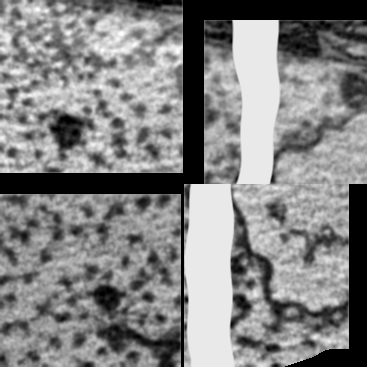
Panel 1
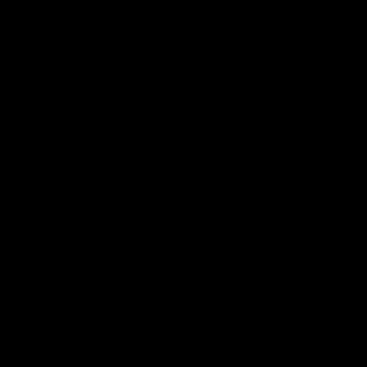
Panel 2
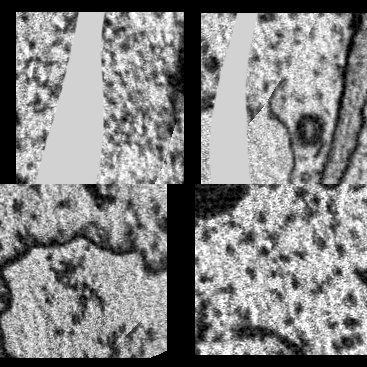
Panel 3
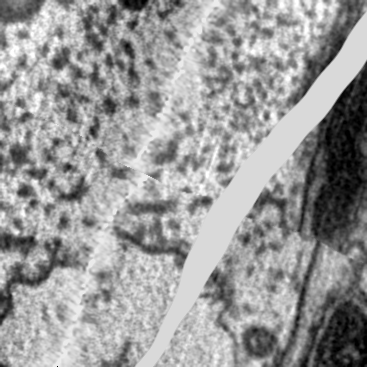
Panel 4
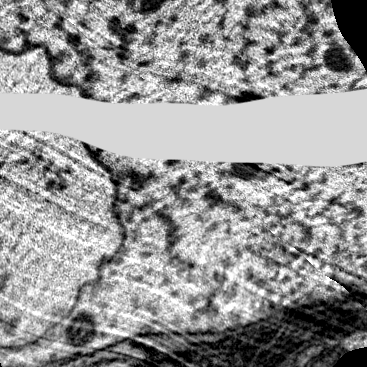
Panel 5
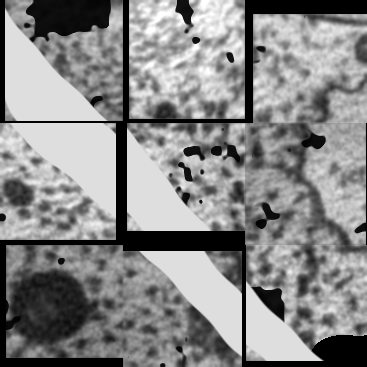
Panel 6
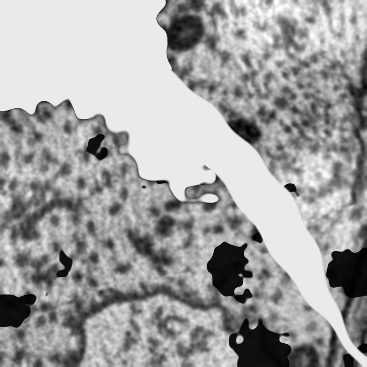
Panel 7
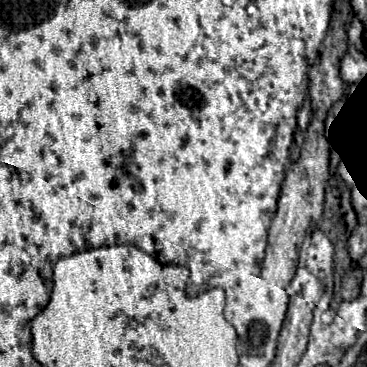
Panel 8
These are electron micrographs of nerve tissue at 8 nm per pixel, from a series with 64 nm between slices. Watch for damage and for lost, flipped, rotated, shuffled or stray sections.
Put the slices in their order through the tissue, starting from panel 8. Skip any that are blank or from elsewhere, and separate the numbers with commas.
8, 7, 3, 6, 4, 5, 1

